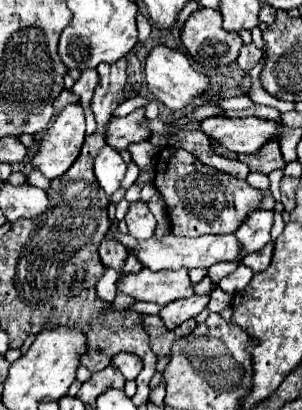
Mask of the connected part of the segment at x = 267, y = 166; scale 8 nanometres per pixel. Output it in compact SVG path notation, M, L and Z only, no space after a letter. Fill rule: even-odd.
M272 138L270 142L266 142L258 152L254 154L240 154L238 156L240 162L248 164L248 168L252 172L262 172L262 174L270 174L276 168L284 168L284 160L282 160L282 152L280 152L280 144L276 138Z

